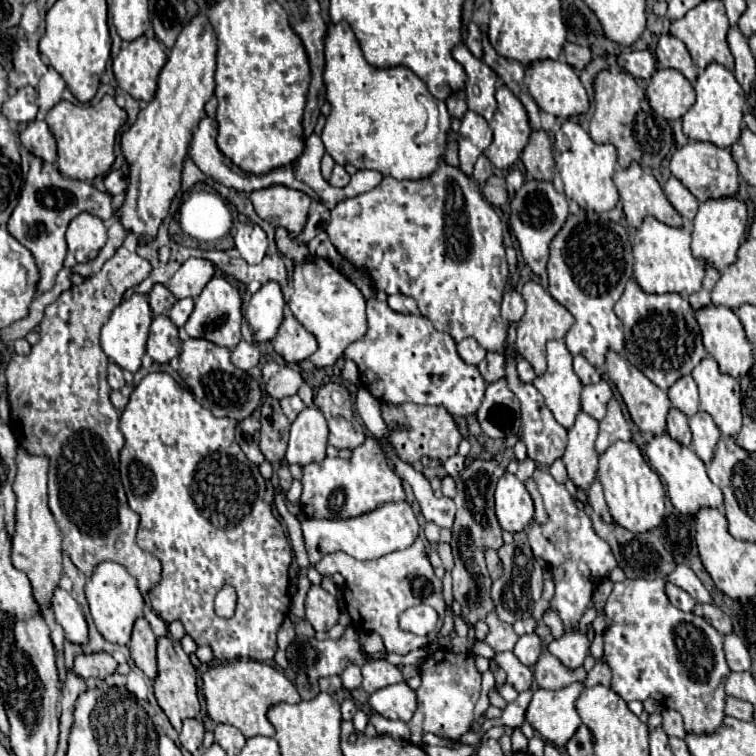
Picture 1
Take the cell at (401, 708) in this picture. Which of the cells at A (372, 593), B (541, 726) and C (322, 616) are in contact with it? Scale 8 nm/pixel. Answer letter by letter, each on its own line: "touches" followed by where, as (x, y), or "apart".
A: apart
B: apart
C: apart

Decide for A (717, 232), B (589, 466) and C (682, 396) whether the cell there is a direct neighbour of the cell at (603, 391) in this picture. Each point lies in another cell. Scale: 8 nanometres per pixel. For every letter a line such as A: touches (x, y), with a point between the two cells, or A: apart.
A: apart
B: touches (590, 415)
C: apart

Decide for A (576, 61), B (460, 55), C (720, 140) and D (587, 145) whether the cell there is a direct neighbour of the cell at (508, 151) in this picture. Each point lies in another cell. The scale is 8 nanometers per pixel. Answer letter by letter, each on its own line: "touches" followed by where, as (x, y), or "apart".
A: apart
B: touches (496, 103)
C: apart
D: apart

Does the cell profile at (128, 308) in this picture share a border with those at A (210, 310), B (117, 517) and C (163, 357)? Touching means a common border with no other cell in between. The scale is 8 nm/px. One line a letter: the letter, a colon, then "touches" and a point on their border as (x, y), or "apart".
A: apart
B: touches (102, 328)
C: touches (148, 334)

